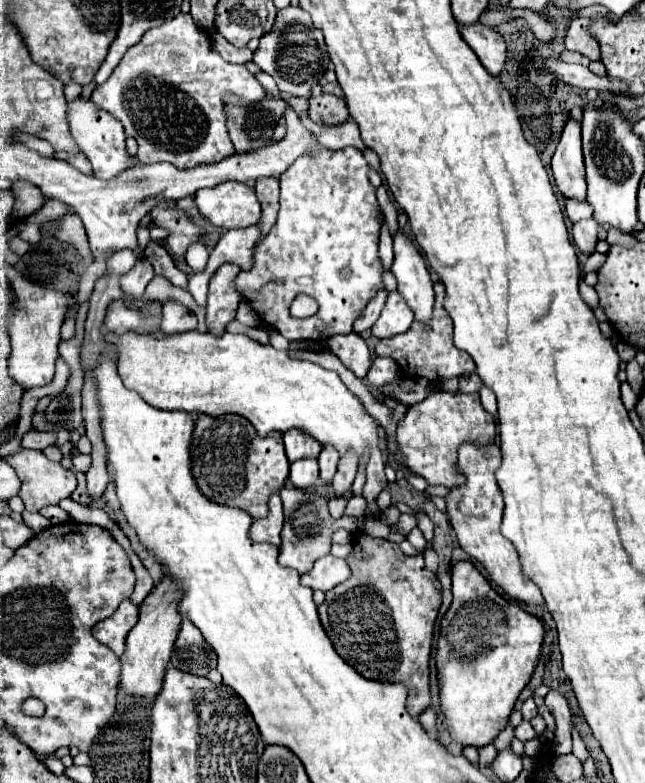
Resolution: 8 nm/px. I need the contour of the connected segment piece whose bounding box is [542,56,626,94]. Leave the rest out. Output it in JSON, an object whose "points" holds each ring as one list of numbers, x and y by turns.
{"points":[[544,58,544,68,554,74,558,80,570,84,570,86,576,86,580,90,588,90,588,88,594,88,594,90,608,90,612,94,622,94,626,90,626,84,622,82,612,82,610,78,598,78,596,74,592,74,586,66,582,64,566,64,562,62,560,58]]}

